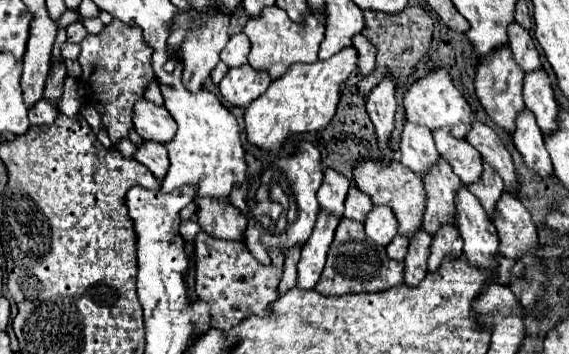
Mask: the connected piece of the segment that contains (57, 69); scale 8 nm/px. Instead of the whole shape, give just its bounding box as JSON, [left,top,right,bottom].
[45,59,65,101]

